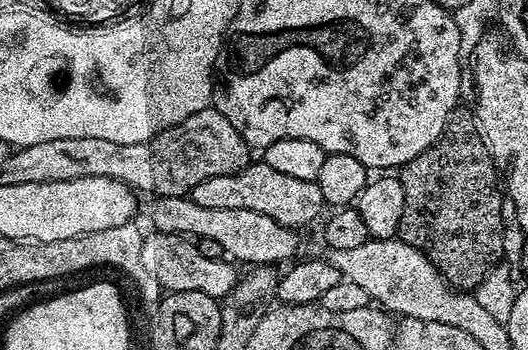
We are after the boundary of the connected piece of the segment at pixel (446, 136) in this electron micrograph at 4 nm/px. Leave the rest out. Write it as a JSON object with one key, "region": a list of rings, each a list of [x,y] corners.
{"region":[[[470,117],[447,123],[447,128],[430,148],[409,160],[398,171],[397,177],[405,192],[405,208],[401,216],[398,237],[422,252],[450,286],[464,292],[474,291],[503,257],[501,204],[504,195],[495,183],[495,166],[492,155],[483,144],[478,129]]]}

